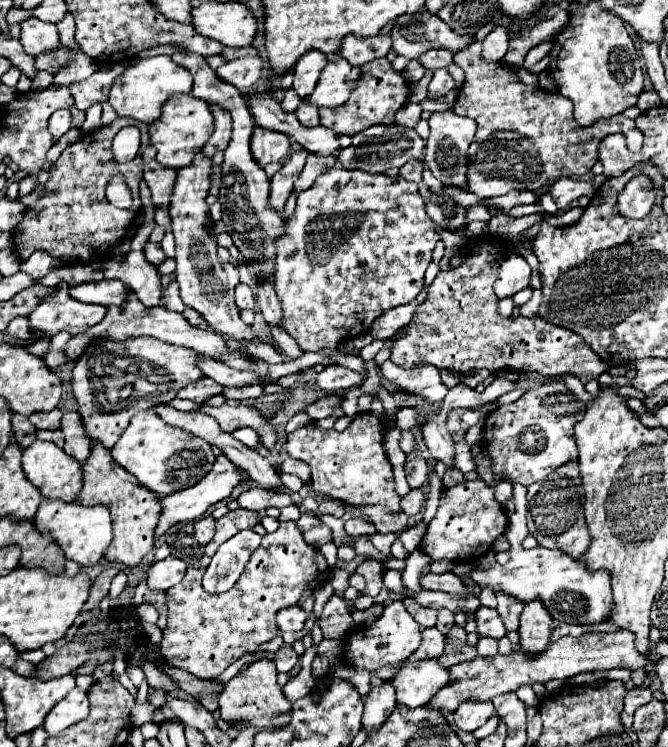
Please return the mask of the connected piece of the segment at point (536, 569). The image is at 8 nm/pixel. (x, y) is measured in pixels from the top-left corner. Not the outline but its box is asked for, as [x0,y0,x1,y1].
[472,485,612,627]

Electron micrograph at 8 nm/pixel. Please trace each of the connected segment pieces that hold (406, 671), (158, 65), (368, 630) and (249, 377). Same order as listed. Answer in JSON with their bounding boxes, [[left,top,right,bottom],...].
[[392,659,448,707],[110,55,192,125],[344,601,420,671],[198,359,260,387]]

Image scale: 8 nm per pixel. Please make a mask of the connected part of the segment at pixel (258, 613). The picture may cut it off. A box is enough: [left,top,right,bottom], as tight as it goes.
[160,509,328,679]

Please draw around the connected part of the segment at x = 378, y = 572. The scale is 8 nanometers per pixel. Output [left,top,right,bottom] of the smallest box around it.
[356,561,384,597]

